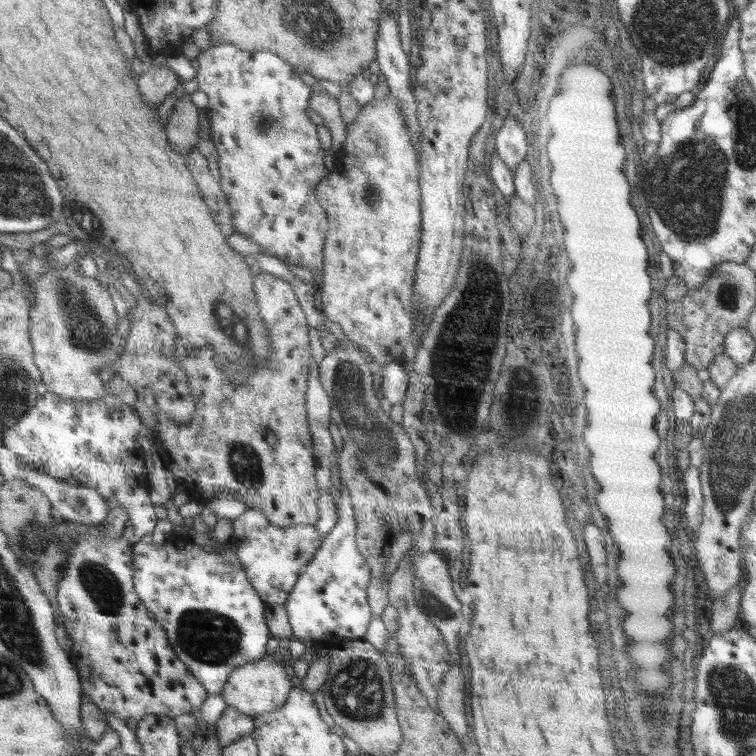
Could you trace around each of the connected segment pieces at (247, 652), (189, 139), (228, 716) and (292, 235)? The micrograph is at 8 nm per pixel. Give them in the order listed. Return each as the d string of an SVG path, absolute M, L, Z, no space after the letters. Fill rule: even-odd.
M143 539L132 546L132 554L133 585L140 603L162 625L170 648L207 693L222 692L233 670L266 655L266 644L271 633L265 619L265 602L247 579L234 550L220 546L216 551L207 552L196 544L186 544L180 548L172 542L153 544Z
M185 94L175 102L165 126L171 149L187 157L200 140L198 129L198 107L192 103L190 95Z
M227 707L216 723L218 743L220 743L220 747L229 746L246 735L251 735L253 728L252 717L242 714L232 707Z
M222 43L206 49L200 56L197 56L197 60L199 71L196 76L200 90L208 96L207 108L210 110L212 142L214 142L219 154L219 158L217 159L221 174L219 185L228 198L228 207L234 212L233 222L236 233L252 239L254 243L260 245L269 255L285 259L287 264L307 268L314 275L316 287L319 288L322 286L323 281L324 238L326 237L326 233L328 233L329 226L327 213L316 201L315 191L318 189L320 182L325 180L329 175L329 171L326 169L326 164L324 163L326 150L320 145L316 125L306 115L306 109L309 107L309 100L313 93L312 89L302 81L302 77L300 77L298 72L294 73L295 70L289 62L282 60L277 54L269 50L240 50L236 45Z

